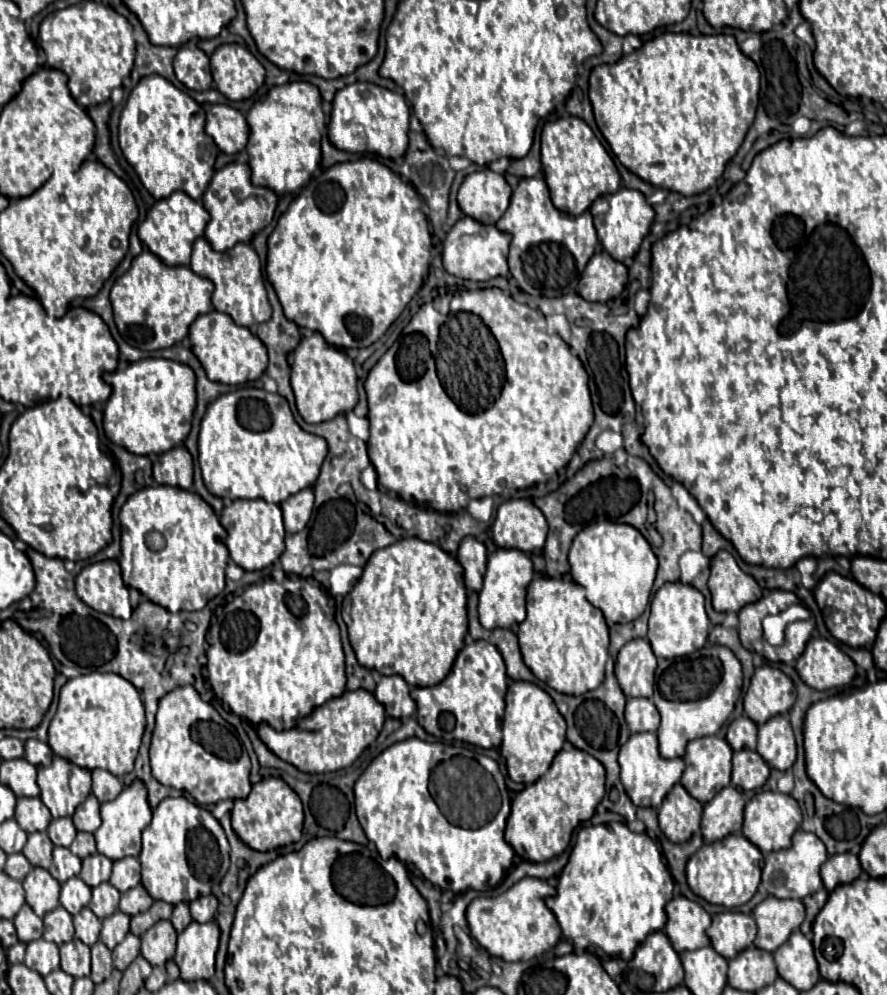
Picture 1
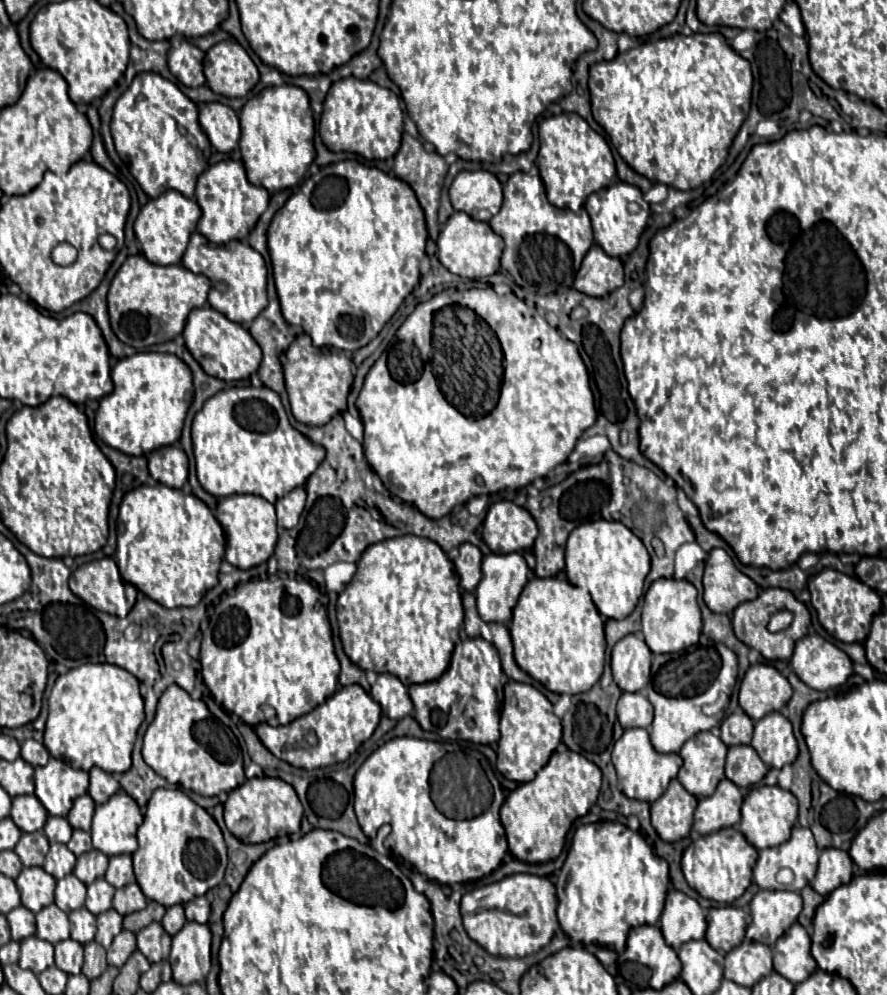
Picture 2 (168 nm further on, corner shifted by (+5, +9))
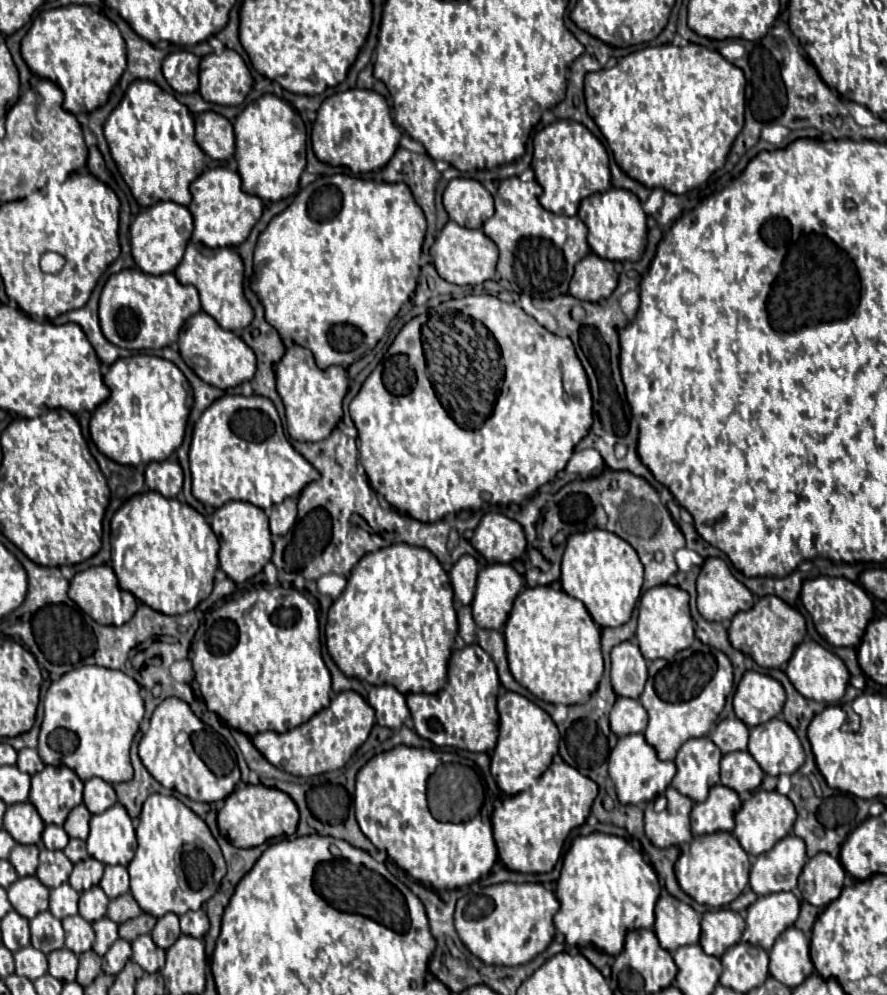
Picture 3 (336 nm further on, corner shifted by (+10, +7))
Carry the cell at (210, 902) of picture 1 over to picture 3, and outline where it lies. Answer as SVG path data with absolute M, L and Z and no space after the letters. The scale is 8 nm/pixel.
M204 909L188 911L188 913L180 915L180 927L182 927L182 933L196 935L198 939L202 939L208 931L208 917L206 917Z

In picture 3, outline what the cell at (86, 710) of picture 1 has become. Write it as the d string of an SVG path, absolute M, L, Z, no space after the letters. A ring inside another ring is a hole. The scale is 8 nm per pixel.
M96 665L72 669L58 681L54 681L46 693L38 753L48 765L66 765L74 769L82 781L92 777L100 777L108 783L130 781L132 765L128 753L142 717L144 701L140 697L140 685L132 677L122 671L104 669ZM58 727L64 727L68 731L52 733Z

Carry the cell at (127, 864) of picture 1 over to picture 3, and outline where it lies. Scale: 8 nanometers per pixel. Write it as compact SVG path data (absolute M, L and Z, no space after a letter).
M106 865L104 867L104 877L100 881L100 887L104 889L104 893L110 899L128 893L130 885L128 885L128 871L126 871L126 867L124 865Z

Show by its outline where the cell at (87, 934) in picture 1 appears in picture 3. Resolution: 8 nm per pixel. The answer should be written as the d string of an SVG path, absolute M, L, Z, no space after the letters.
M80 915L64 917L62 919L64 931L66 931L66 947L74 951L76 955L88 951L94 943L94 929L88 921L84 921Z

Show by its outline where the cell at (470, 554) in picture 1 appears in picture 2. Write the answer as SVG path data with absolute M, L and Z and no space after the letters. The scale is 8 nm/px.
M463 543L459 547L459 555L455 559L455 569L459 575L459 583L465 591L473 593L477 583L481 581L481 551L471 545L471 543Z

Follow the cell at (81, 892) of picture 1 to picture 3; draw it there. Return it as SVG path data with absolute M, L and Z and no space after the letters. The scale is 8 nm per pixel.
M62 883L60 887L50 891L50 911L58 919L64 919L68 915L78 913L78 891L72 889L68 883Z

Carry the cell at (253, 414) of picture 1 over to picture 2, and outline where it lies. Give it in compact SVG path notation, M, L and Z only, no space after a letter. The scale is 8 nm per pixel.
M231 387L213 395L209 401L205 401L203 409L193 419L191 435L199 483L213 497L249 493L259 495L269 503L275 503L277 499L285 497L285 493L289 493L291 489L305 485L309 475L325 459L323 447L311 443L307 437L303 437L299 431L291 427L279 395L267 387Z

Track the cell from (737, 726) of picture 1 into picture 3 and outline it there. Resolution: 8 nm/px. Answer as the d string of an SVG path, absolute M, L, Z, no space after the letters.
M724 719L716 725L712 741L722 749L722 753L744 751L748 743L748 727L740 719Z

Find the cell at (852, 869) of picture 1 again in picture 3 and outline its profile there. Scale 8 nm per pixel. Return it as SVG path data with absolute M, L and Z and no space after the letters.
M820 853L804 865L798 879L798 889L802 891L802 899L810 905L826 907L840 895L844 877L846 871L842 863L828 853Z

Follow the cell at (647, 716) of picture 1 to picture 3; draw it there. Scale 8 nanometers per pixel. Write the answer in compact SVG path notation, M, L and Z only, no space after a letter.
M618 697L610 711L610 729L616 735L642 733L648 723L648 713L638 699Z

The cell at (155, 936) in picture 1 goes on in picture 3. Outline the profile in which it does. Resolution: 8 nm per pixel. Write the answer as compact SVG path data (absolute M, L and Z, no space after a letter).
M140 935L132 941L132 959L146 973L156 973L165 965L165 950L159 948L150 935Z

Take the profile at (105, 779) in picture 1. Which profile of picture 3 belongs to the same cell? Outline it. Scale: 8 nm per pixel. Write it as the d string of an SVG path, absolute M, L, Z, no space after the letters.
M96 777L84 781L84 805L90 813L102 813L108 807L116 805L116 793L112 785Z

